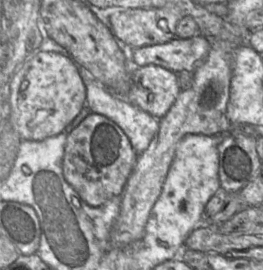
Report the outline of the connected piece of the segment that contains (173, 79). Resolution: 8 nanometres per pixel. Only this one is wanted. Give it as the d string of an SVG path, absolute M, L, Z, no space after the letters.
M146 65L131 74L126 100L161 119L174 104L180 91L177 73L158 65Z

